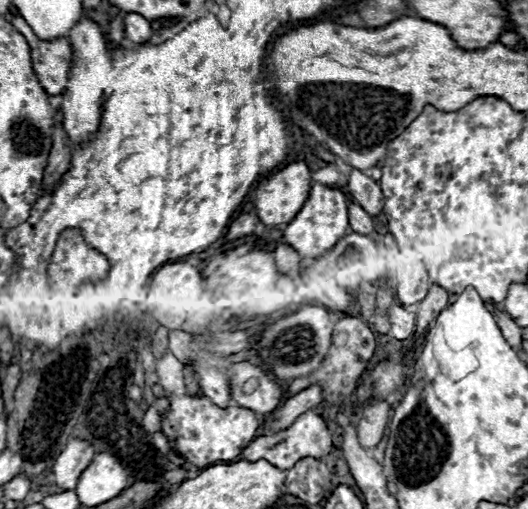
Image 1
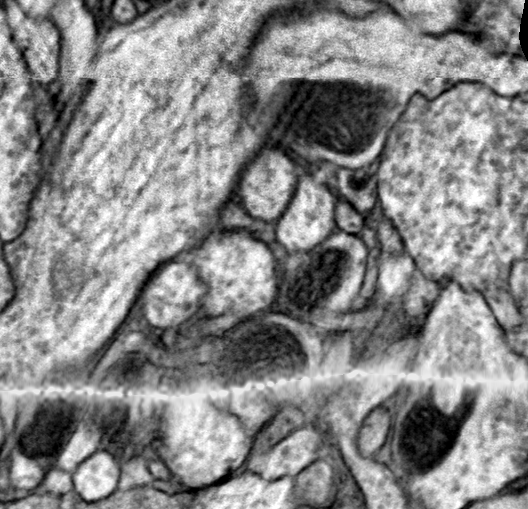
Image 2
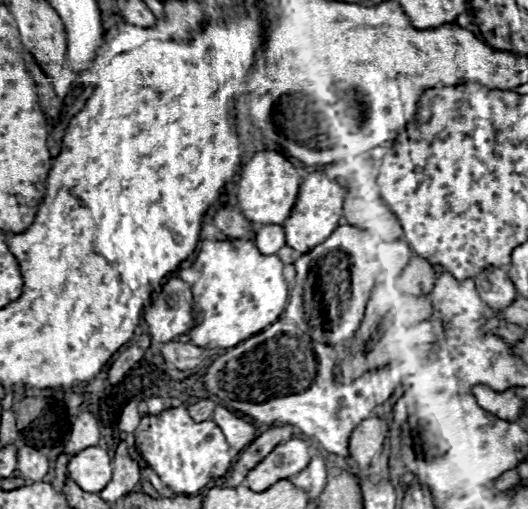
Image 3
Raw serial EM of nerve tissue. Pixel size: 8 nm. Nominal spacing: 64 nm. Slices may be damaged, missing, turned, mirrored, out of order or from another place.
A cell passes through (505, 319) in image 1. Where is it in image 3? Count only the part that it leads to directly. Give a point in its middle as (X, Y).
(495, 287)

